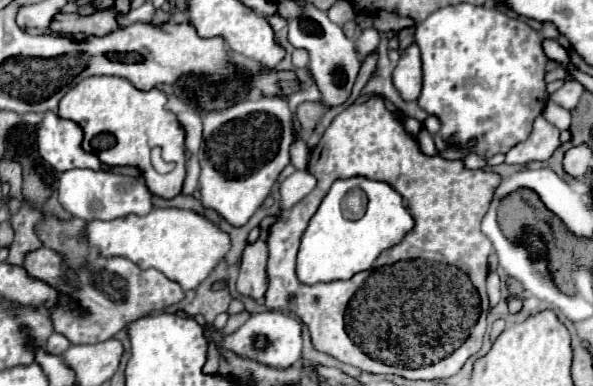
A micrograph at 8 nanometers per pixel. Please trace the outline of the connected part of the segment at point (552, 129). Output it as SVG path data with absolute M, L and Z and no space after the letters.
M537 117L529 139L523 141L521 145L515 145L507 153L505 163L509 163L509 165L523 165L523 163L531 163L531 161L547 163L551 159L551 155L557 151L557 147L561 145L559 133L561 131L555 125L551 125L547 119Z

